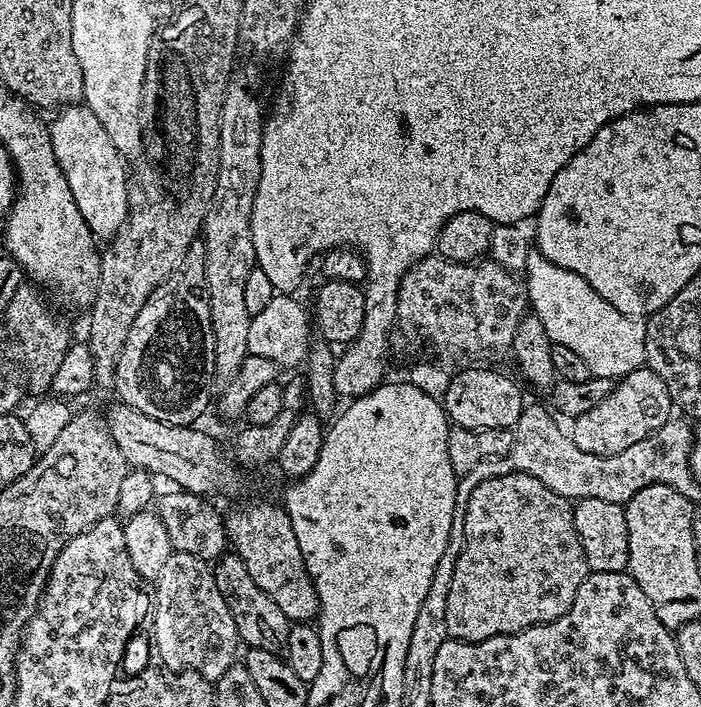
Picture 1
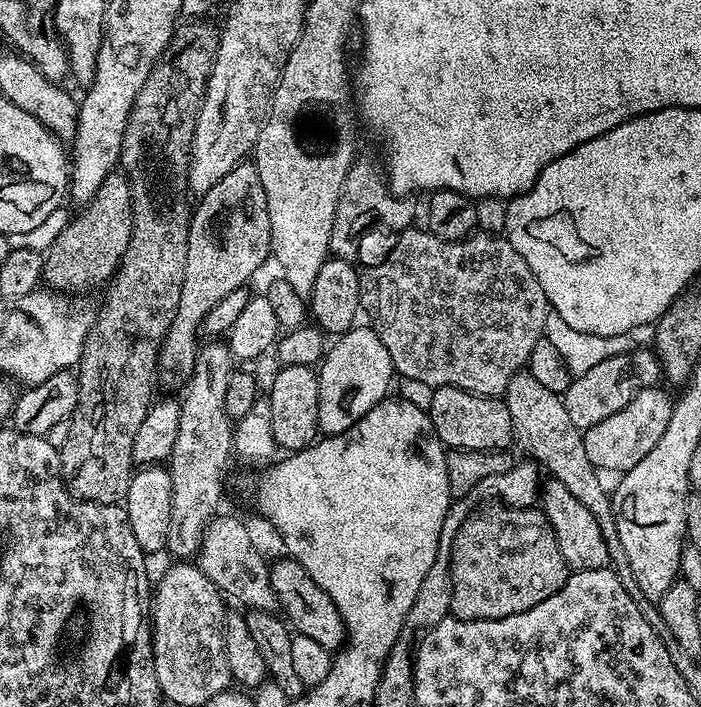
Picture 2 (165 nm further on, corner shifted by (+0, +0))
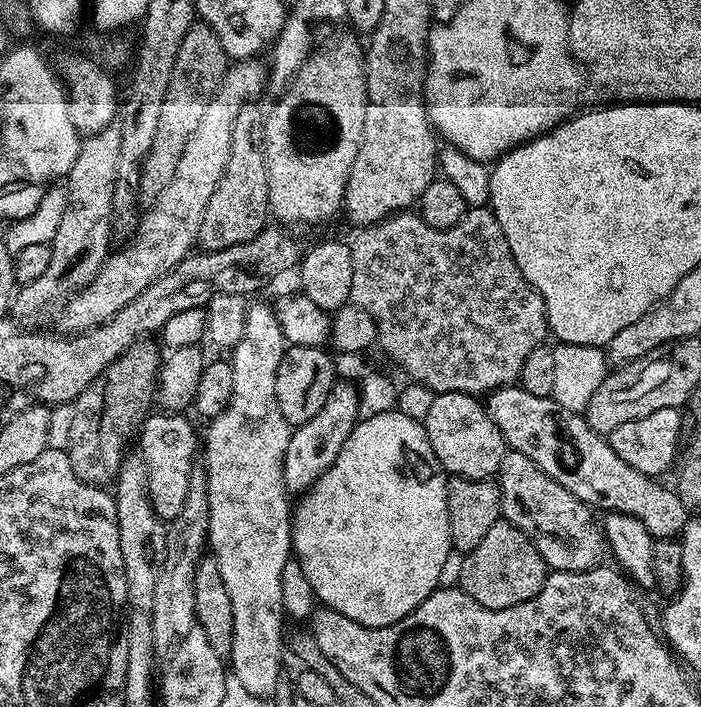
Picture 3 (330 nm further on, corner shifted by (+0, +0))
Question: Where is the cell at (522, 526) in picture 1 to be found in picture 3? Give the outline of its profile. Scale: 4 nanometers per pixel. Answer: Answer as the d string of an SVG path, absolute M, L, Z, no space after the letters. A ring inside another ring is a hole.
M501 518L486 530L486 535L474 550L470 550L463 557L460 564L460 580L458 587L474 602L486 606L490 610L502 610L510 606L518 606L518 602L526 602L538 594L538 590L544 585L546 565L544 559L538 554L538 550L507 520Z

